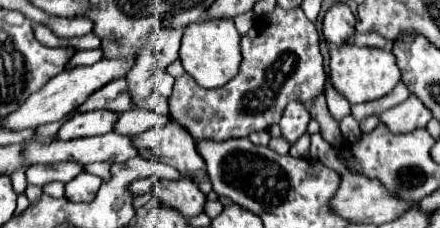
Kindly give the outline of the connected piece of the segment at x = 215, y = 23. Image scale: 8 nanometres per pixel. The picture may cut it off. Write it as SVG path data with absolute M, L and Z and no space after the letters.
M205 18L185 26L179 58L187 74L191 74L199 86L221 88L239 72L239 64L241 64L239 42L241 42L241 34L237 32L233 18Z

